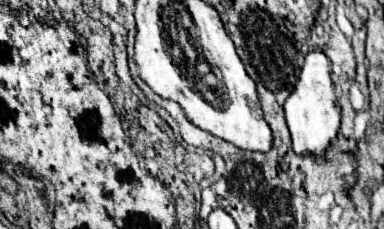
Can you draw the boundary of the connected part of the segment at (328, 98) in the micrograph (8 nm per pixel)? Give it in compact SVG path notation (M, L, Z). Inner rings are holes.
M313 50L305 56L305 66L301 70L301 78L291 92L291 96L285 100L285 118L287 126L293 138L293 150L299 156L313 156L315 160L321 160L329 144L337 138L339 124L341 124L341 106L335 96L333 82L329 78L329 58Z

